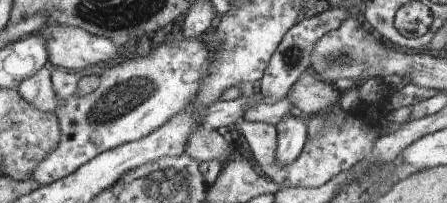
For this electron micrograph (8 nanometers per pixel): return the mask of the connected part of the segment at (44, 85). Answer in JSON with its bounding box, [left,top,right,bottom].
[19,68,59,113]

